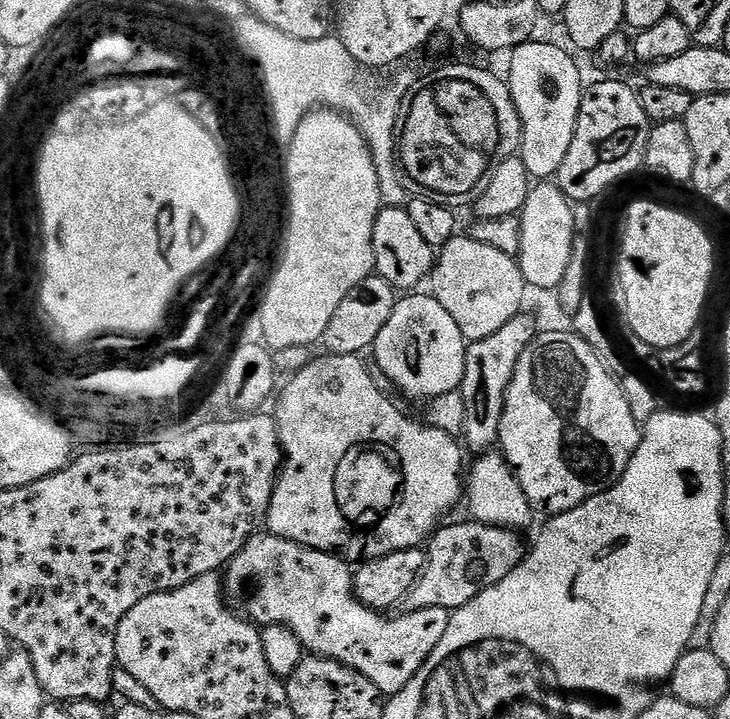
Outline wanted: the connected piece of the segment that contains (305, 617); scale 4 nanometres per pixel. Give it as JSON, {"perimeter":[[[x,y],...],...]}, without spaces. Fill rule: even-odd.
{"perimeter":[[[253,534],[238,550],[236,557],[229,560],[226,565],[222,587],[228,607],[257,626],[277,624],[290,629],[309,653],[337,660],[358,670],[358,674],[370,678],[370,682],[374,682],[374,686],[378,686],[378,690],[385,697],[390,698],[394,693],[404,689],[406,682],[410,682],[410,678],[418,674],[422,662],[430,658],[442,634],[446,634],[449,609],[414,610],[399,614],[400,616],[381,614],[367,608],[358,599],[352,585],[353,569],[340,557],[307,548],[286,538],[278,538],[271,534],[260,535]]]}

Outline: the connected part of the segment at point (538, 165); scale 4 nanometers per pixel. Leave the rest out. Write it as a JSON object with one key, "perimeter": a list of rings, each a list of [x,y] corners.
{"perimeter":[[[533,38],[513,48],[507,57],[506,83],[512,91],[512,101],[516,104],[520,119],[518,155],[529,177],[540,182],[555,177],[562,162],[566,162],[566,150],[570,150],[570,142],[574,142],[574,130],[580,113],[580,68],[571,56],[573,53],[565,48],[543,44],[540,38]]]}

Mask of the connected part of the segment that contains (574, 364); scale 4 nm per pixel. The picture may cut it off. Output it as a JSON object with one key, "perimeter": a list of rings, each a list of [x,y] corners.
{"perimeter":[[[565,330],[565,332],[541,331],[529,342],[526,350],[522,350],[522,358],[518,358],[518,366],[514,370],[514,376],[510,378],[510,386],[506,390],[498,448],[504,459],[512,467],[512,472],[518,478],[518,486],[522,486],[522,494],[526,494],[526,498],[531,502],[537,513],[555,514],[566,510],[574,510],[582,502],[602,494],[612,485],[617,484],[622,478],[626,466],[630,466],[630,458],[634,458],[636,447],[640,444],[641,435],[642,426],[634,418],[634,414],[630,414],[630,402],[624,393],[623,383],[598,358],[598,354],[594,354],[594,350],[587,342],[577,336],[575,332],[571,330]]]}

